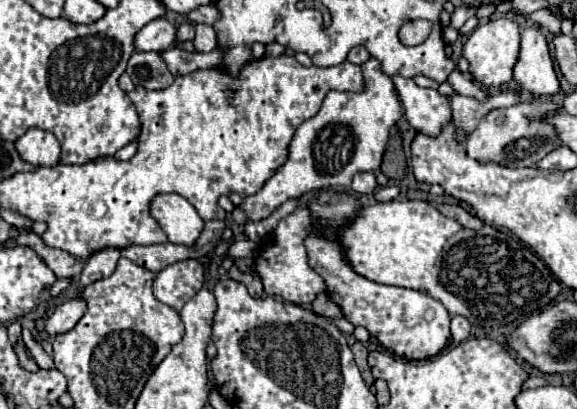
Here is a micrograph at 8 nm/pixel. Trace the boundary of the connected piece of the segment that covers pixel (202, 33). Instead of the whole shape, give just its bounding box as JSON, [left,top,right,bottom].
[193,24,217,52]

